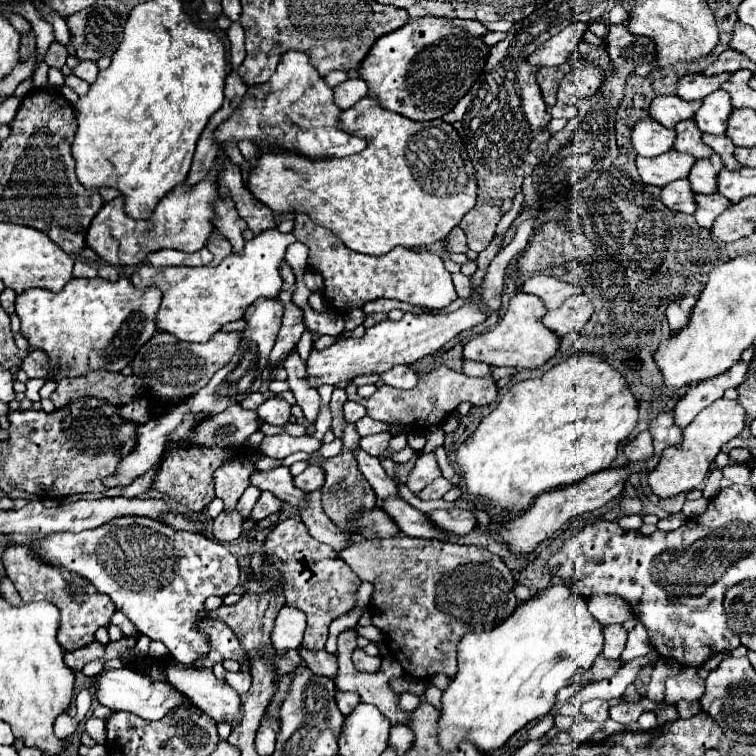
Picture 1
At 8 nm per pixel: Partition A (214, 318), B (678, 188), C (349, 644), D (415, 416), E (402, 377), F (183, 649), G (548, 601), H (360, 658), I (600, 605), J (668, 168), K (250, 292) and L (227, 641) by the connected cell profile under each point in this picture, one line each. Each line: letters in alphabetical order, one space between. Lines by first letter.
A K
B
C
D
E
F
G
H
I
J
L

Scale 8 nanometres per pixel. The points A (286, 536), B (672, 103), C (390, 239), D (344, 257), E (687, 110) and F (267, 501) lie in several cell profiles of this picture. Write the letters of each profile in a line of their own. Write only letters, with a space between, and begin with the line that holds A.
A
B E
C
D
F

